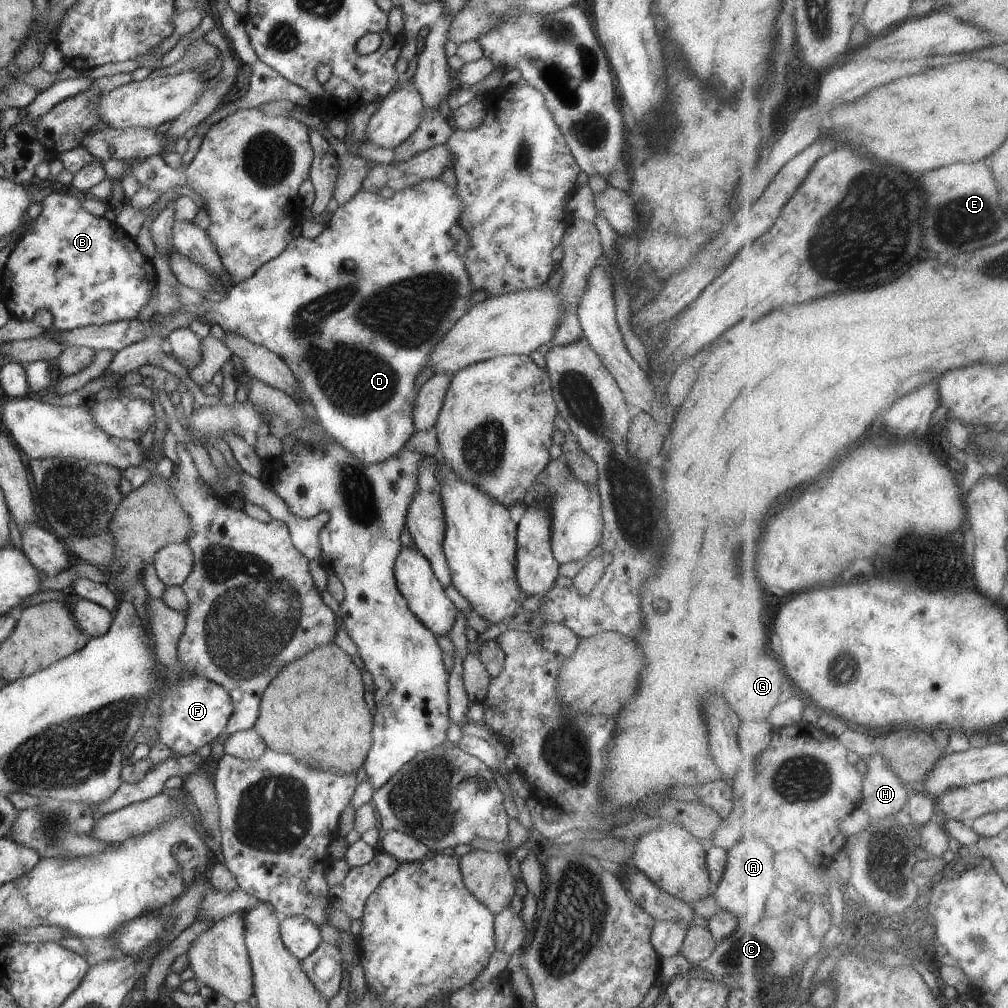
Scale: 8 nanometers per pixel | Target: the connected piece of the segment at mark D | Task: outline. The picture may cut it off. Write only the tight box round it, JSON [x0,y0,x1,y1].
[51,179,474,465]

